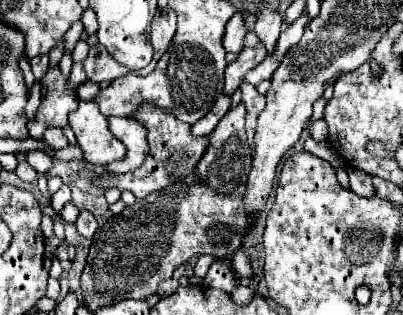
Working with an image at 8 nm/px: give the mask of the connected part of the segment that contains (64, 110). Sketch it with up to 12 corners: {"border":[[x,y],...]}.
{"border":[[59,66],[49,67],[51,89],[29,123],[41,139],[49,127],[65,127],[79,105],[77,89]]}

